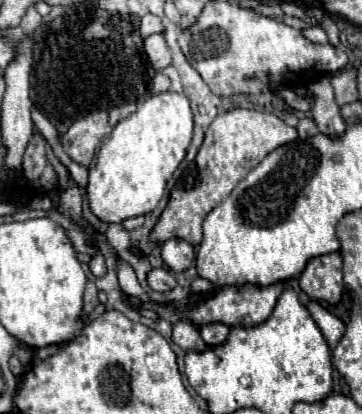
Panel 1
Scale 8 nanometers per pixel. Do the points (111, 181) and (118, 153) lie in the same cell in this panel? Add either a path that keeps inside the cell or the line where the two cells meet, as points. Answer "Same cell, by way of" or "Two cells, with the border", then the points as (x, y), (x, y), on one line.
Same cell, by way of (112, 169)

